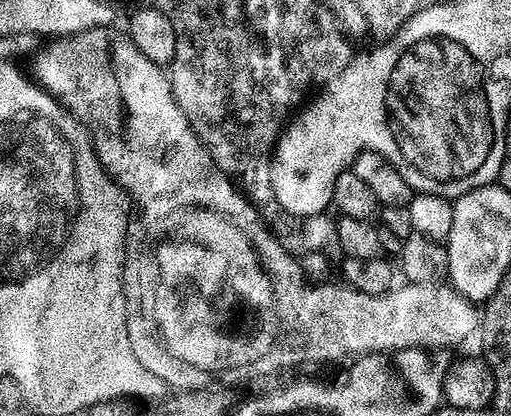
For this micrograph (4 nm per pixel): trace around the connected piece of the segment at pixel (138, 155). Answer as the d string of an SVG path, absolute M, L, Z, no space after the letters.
M107 24L95 25L93 29L69 33L62 37L49 40L36 53L32 61L32 73L35 84L49 94L67 110L69 116L75 118L87 130L92 140L92 149L102 163L102 167L113 181L124 190L134 206L128 223L128 240L124 242L124 298L126 299L126 331L130 339L130 347L134 347L134 355L142 362L146 371L158 375L165 386L176 391L199 386L207 377L220 383L225 377L228 381L244 381L247 377L260 377L263 373L274 373L278 369L288 369L294 365L302 365L306 361L332 361L346 353L363 355L366 353L388 353L397 349L426 349L444 351L447 345L460 345L468 336L478 329L478 309L473 302L466 300L451 284L410 285L401 284L382 295L366 295L357 289L349 289L343 283L317 284L306 287L306 280L300 270L299 260L286 252L272 236L272 230L262 220L251 201L232 184L232 181L210 159L206 147L198 139L198 135L190 127L186 115L182 115L182 107L172 94L172 82L169 74L161 66L150 63L138 47L129 39L127 32L108 29Z

